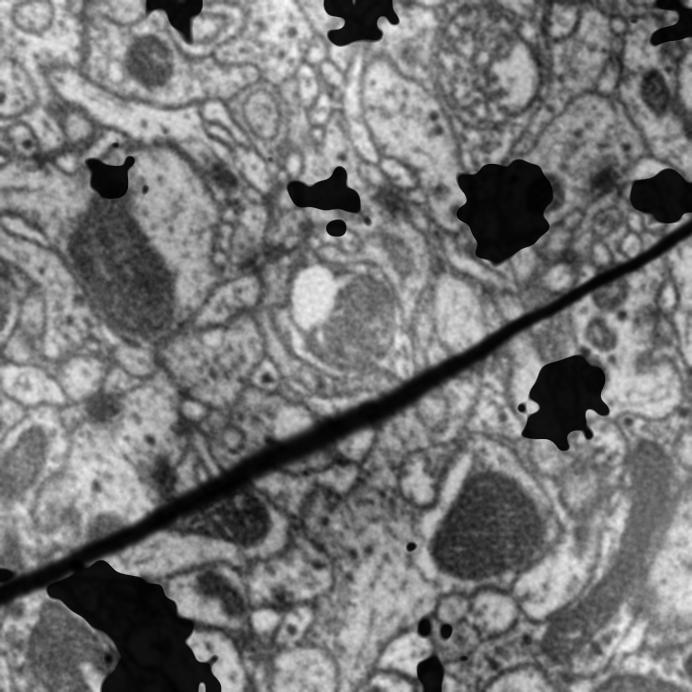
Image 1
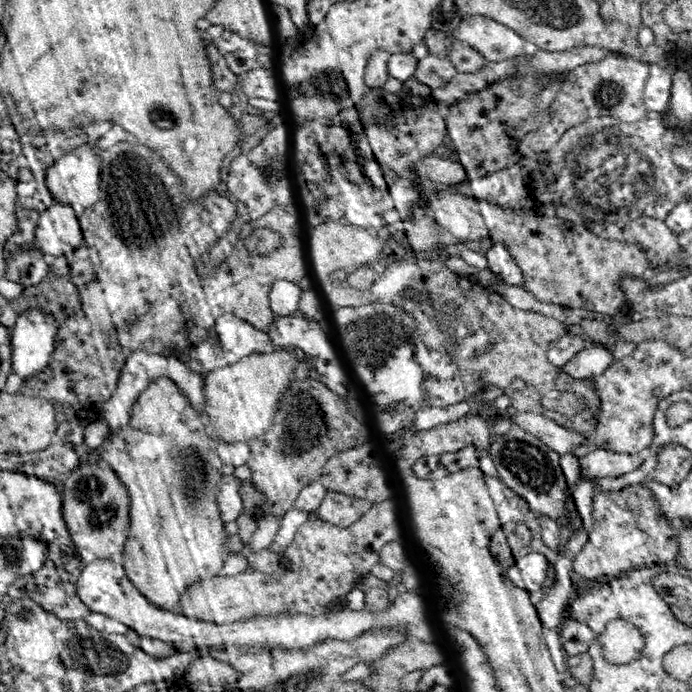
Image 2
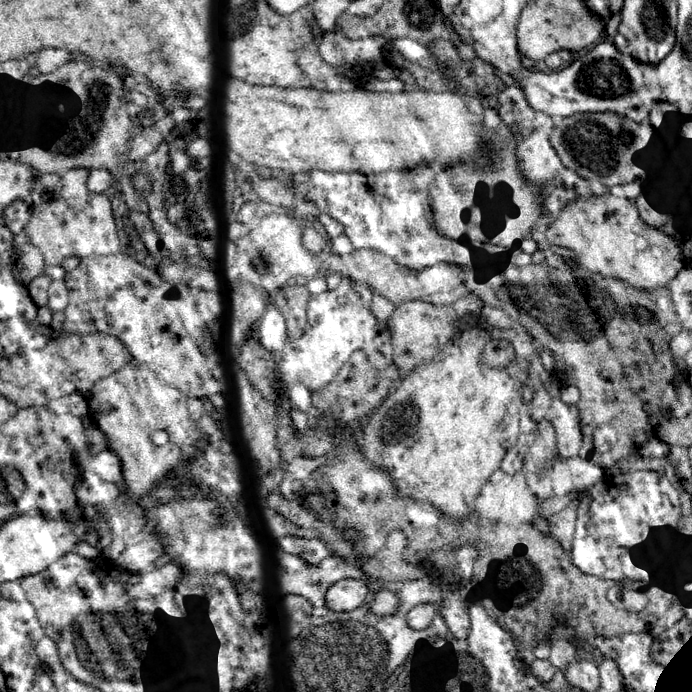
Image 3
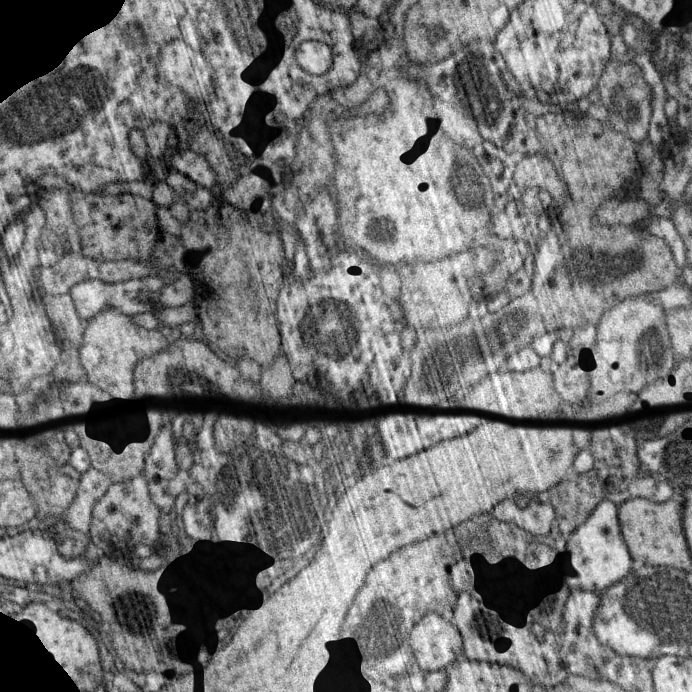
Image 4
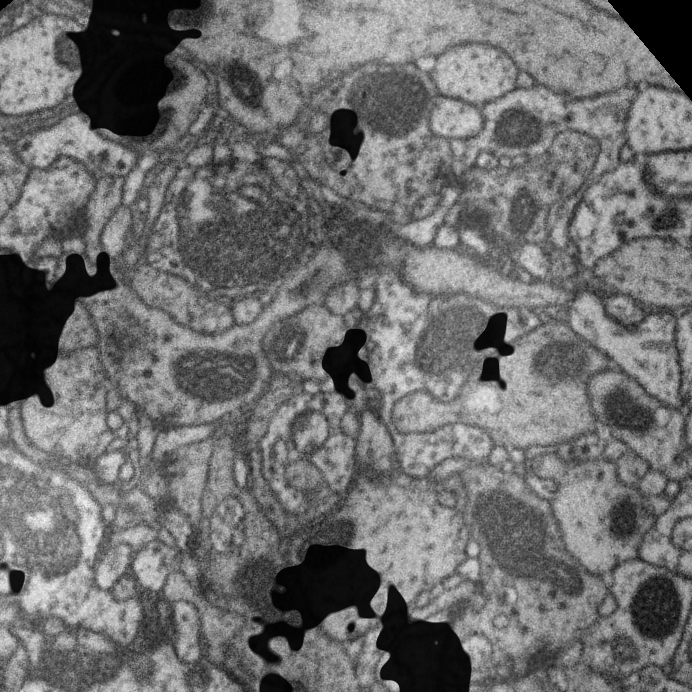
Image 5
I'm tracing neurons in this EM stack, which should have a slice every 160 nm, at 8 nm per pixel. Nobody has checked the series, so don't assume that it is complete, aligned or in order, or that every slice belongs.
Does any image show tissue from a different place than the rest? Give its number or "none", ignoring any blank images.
none

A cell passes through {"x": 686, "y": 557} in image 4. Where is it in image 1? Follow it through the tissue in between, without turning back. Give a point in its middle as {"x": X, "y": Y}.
{"x": 303, "y": 681}

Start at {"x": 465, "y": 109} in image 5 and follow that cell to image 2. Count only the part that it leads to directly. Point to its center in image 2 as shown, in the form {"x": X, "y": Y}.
{"x": 73, "y": 179}

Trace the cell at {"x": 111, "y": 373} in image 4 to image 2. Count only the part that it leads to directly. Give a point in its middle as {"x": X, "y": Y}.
{"x": 437, "y": 172}

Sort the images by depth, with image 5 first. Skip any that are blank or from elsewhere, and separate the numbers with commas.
5, 3, 4, 2, 1

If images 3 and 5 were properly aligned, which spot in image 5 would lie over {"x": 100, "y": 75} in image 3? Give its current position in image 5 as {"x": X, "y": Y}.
{"x": 188, "y": 83}

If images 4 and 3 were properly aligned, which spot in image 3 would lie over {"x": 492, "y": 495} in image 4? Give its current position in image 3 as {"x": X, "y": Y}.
{"x": 397, "y": 108}

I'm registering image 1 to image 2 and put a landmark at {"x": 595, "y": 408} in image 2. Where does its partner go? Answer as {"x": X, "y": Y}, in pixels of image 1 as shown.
{"x": 260, "y": 91}

